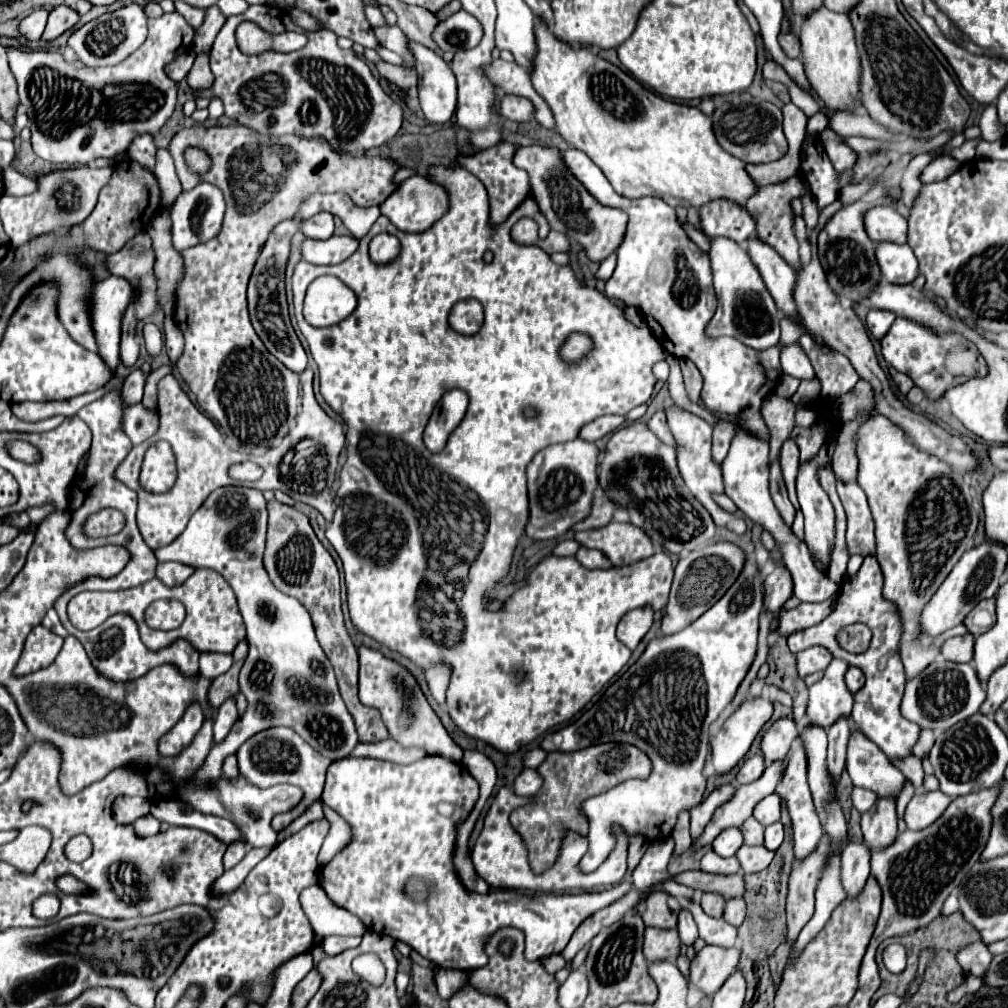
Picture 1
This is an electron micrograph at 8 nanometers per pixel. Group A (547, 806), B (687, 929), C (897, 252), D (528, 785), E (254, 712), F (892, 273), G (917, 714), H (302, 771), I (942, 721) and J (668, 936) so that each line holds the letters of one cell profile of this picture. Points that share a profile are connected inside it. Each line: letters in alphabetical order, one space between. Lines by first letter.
A
B
C F
D
E
G I
H
J

